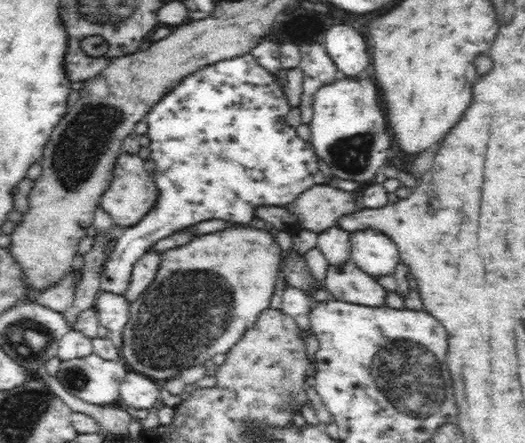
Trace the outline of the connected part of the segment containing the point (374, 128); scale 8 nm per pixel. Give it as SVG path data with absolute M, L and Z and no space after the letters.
M339 76L313 95L313 116L309 127L314 151L332 169L335 177L366 186L390 157L393 137L384 117L378 87L370 79Z

